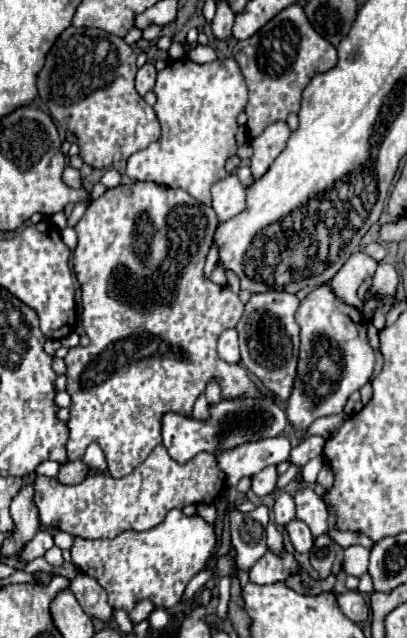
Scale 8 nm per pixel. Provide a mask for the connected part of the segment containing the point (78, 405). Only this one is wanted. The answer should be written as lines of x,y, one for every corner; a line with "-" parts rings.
134,182
134,184
122,184
116,186
112,190
108,190
102,198
94,200
86,214
80,218
80,222
74,226
76,234
78,234
78,246
74,250
74,272
76,278
82,286
82,322
84,322
84,330
86,336
90,338
90,344
86,348
70,348
64,362
66,362
66,392
70,394
70,418
66,420
68,426
68,442
66,442
66,454
68,460
78,460
84,454
84,448
90,442
96,442
104,454
106,454
106,464
108,464
108,472
114,478
122,478
126,474
132,472
132,468
136,468
140,462
144,462
144,458
148,458
148,454
162,442
160,436
160,418
168,412
176,412
176,414
184,414
184,416
192,416
192,408
194,402
200,394
204,394
206,386
210,380
216,380
220,384
222,390
222,398
266,398
268,394
262,392
250,378
246,368
238,366
238,364
228,364
222,358
218,358
216,354
216,342
218,336
226,330
226,328
234,328
244,312
244,304
240,302
238,294
234,294
230,290
228,284
220,286
214,284
210,278
204,276
204,262
206,262
206,254
214,242
214,232
218,226
218,218
214,214
214,210
210,206
200,204
198,200
194,200
186,190
172,190
172,188
164,188
158,186
154,182

